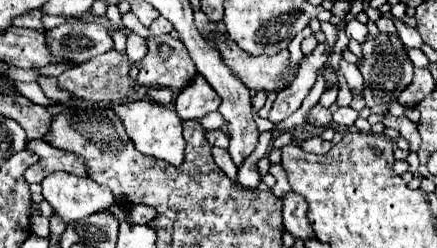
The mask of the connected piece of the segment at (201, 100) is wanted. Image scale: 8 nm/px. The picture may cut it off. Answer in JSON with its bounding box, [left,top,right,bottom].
[175,74,221,120]

